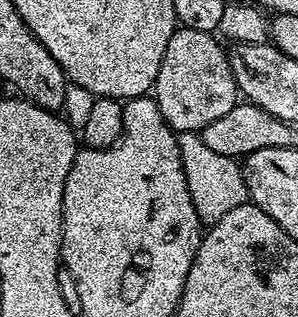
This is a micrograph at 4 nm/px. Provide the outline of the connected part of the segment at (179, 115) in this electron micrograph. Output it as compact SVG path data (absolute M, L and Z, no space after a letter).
M177 27L170 42L166 42L166 54L162 54L154 99L162 118L177 134L199 133L210 122L222 118L222 114L234 110L238 103L238 89L225 45L211 32Z

